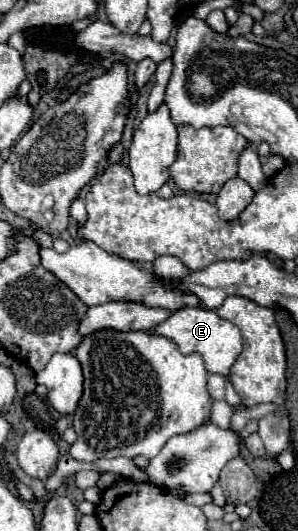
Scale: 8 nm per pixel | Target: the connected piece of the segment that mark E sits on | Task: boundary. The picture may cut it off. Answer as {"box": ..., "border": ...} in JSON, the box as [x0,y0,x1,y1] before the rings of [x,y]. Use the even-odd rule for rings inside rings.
{"box":[152,308,242,376],"border":[[[182,308],[182,310],[176,310],[164,322],[154,326],[152,334],[164,336],[164,338],[176,342],[178,350],[182,354],[186,354],[186,356],[198,352],[204,358],[206,370],[214,372],[214,374],[220,374],[220,376],[228,374],[228,370],[234,364],[238,352],[242,352],[242,336],[240,336],[238,328],[234,328],[234,324],[230,324],[228,320],[218,318],[218,314],[214,310],[206,310],[206,308]]]}

